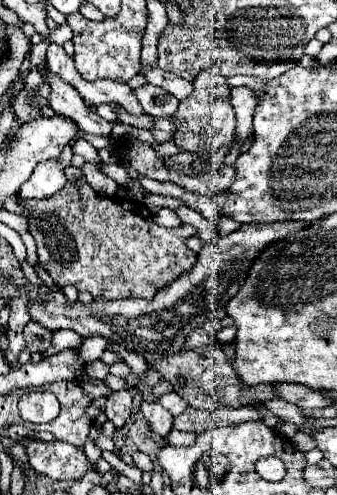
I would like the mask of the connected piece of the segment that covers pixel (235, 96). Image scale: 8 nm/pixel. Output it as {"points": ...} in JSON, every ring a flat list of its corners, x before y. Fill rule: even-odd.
{"points":[[234,87,230,97,232,97,232,107,236,111,236,139,246,141,254,131,250,125,250,119,256,109,258,97,248,87]]}

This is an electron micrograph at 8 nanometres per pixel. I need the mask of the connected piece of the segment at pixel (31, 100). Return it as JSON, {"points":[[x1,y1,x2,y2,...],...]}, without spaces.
{"points":[[42,61,36,69,26,77,24,87,14,99,14,117,18,123,28,123,42,117,42,107,48,105,50,85,46,79,46,61]]}

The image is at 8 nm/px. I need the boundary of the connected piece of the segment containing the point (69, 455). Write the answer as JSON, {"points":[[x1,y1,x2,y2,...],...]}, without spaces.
{"points":[[30,441,26,443,30,467,52,479,82,479,88,471,96,471,82,449,64,441]]}

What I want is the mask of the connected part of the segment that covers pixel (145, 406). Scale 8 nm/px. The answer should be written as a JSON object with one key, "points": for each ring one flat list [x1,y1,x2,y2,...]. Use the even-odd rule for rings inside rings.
{"points":[[142,399,140,411,142,411,142,415,146,417,146,421,152,425,154,433,158,433,158,435,162,435,162,437,168,435,168,431,172,429,172,415,170,415,168,409,164,409,158,401,152,401,152,403,150,403,150,401]]}

